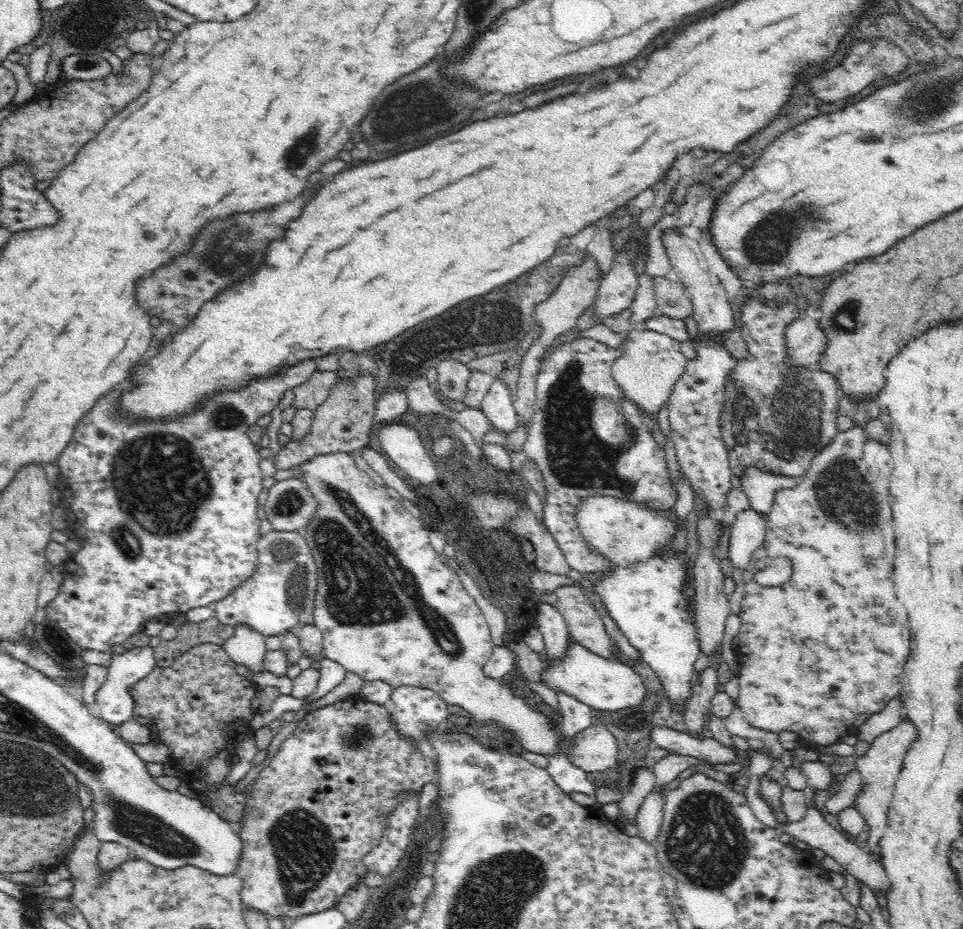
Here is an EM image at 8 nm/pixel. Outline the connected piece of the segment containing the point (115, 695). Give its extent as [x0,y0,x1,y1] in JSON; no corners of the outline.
[86,646,157,725]

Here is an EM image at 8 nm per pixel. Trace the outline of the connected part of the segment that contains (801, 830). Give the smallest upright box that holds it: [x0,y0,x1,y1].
[776,804,890,894]

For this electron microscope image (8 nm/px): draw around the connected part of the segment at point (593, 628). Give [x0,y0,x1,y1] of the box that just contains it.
[554,585,612,658]

